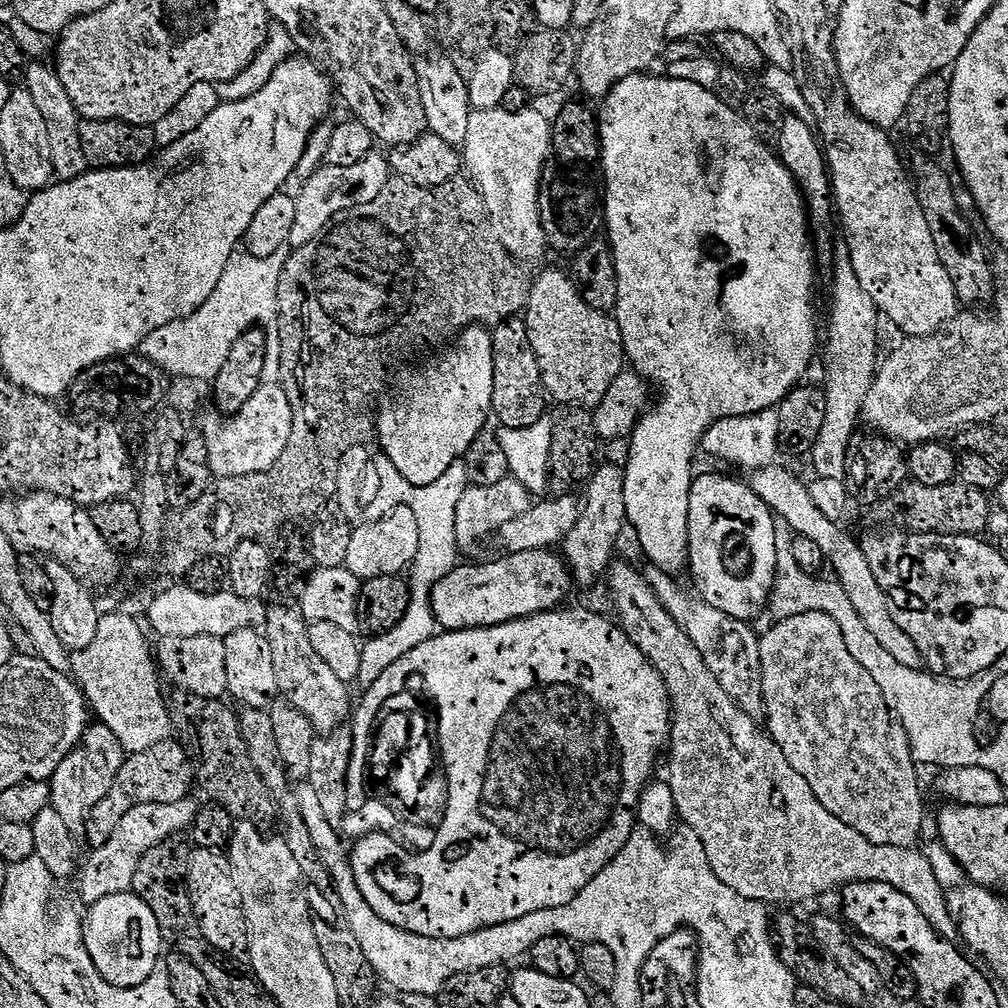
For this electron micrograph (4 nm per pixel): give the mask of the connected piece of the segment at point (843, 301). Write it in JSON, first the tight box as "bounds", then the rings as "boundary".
{"bounds":[810,236,882,480],"boundary":[[[842,236],[838,238],[834,244],[834,304],[826,348],[822,350],[826,370],[826,422],[810,453],[810,461],[818,478],[844,480],[850,468],[850,444],[856,424],[859,425],[863,404],[880,363],[878,340],[882,313],[858,278],[847,239]]]}

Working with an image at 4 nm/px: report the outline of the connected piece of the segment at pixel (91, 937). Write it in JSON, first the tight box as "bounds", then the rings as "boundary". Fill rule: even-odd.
{"bounds":[84,892,159,988],"boundary":[[[135,892],[112,894],[91,905],[84,913],[84,948],[90,954],[98,974],[119,988],[139,986],[152,968],[159,938],[154,910]]]}

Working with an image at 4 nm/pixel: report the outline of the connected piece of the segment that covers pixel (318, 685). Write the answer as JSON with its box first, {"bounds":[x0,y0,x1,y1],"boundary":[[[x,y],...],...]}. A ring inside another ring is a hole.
{"bounds":[264,604,354,736],"boundary":[[[282,604],[267,612],[264,633],[270,642],[280,696],[311,721],[315,733],[327,736],[349,721],[354,702],[350,700],[347,681],[342,680],[314,650],[308,626],[301,607]]]}

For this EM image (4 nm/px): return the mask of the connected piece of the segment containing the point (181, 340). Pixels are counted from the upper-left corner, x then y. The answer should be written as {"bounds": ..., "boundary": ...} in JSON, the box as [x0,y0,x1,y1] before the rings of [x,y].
{"bounds":[138,248,289,382],"boundary":[[[288,248],[270,254],[270,258],[254,258],[247,250],[237,250],[230,262],[226,262],[222,282],[214,286],[214,294],[210,294],[194,314],[162,326],[162,330],[154,330],[154,334],[146,334],[138,349],[139,355],[154,362],[169,377],[181,376],[184,382],[211,382],[242,334],[257,326],[271,325],[277,319],[278,282],[289,255]]]}

